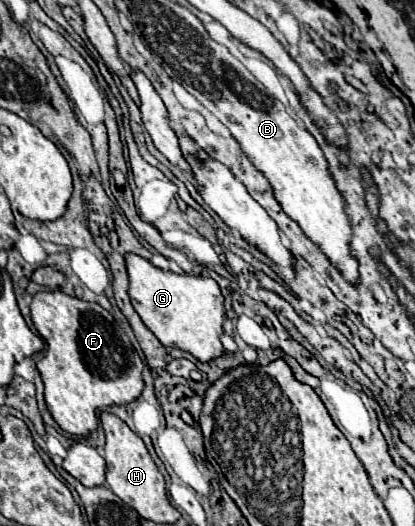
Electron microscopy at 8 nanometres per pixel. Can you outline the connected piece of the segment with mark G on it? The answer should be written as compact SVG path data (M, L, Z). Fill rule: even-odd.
M136 254L126 256L126 266L130 276L130 300L146 328L164 346L190 352L200 362L212 362L224 354L220 342L226 318L224 296L212 278L164 272Z

